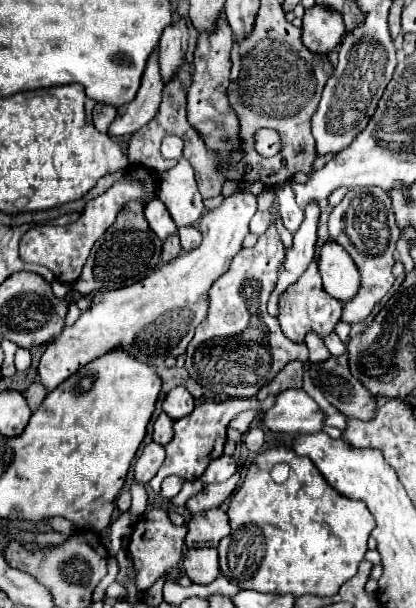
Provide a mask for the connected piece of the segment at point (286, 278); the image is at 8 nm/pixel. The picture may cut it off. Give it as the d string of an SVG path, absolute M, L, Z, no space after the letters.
M314 203L308 205L306 207L306 217L304 217L300 229L294 233L294 249L286 251L286 263L284 263L284 267L280 271L278 285L276 285L276 289L274 289L274 293L270 295L270 301L268 301L268 313L272 317L278 315L278 299L280 299L280 295L286 291L286 287L290 287L290 283L300 279L300 275L306 271L310 261L314 259L318 215L320 215L320 207L314 205Z

